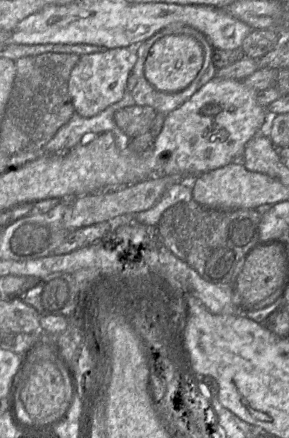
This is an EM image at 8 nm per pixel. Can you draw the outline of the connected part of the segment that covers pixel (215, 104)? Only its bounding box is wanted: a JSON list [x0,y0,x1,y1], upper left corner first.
[152,78,267,175]

